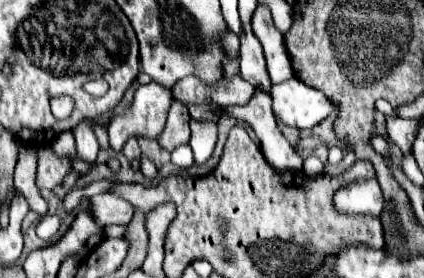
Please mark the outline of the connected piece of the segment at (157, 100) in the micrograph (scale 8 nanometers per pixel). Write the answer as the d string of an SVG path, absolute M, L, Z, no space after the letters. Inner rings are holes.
M150 82L136 90L134 102L122 114L116 114L108 126L110 148L120 152L128 138L158 138L164 130L166 112L172 104L170 92Z

